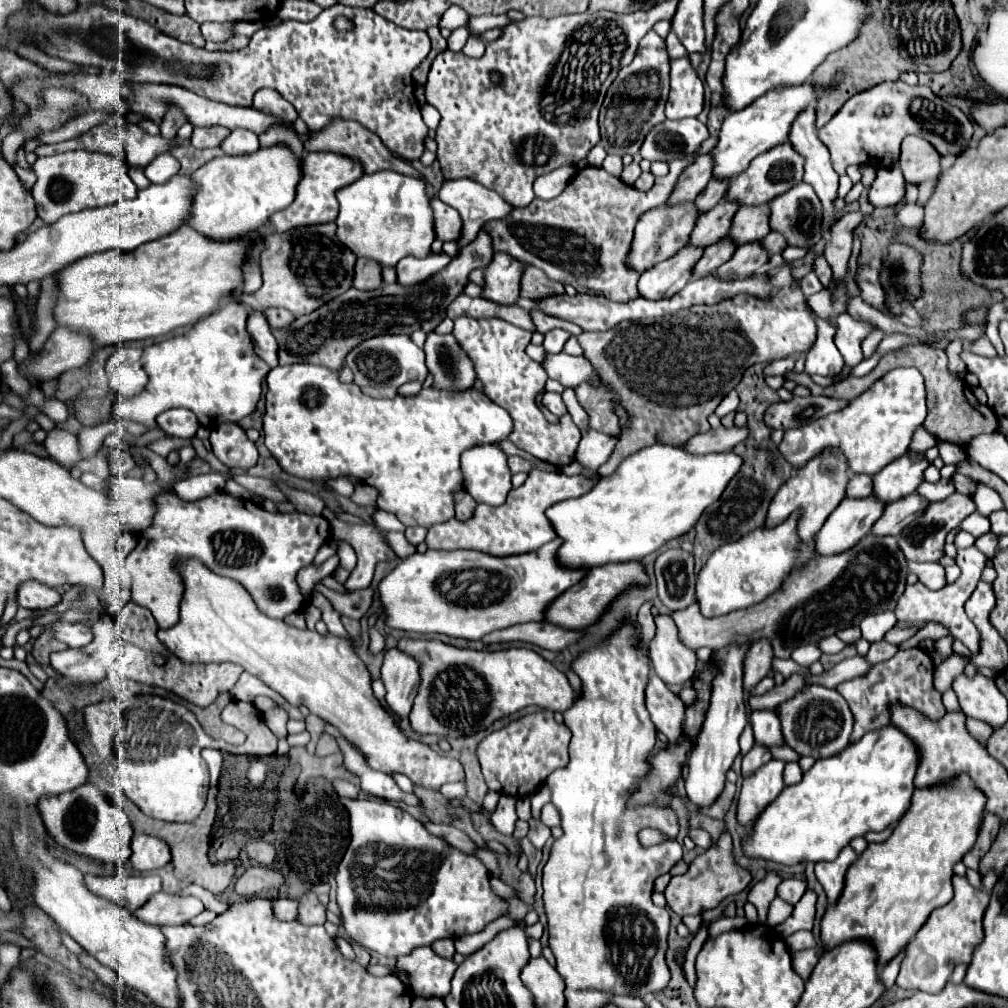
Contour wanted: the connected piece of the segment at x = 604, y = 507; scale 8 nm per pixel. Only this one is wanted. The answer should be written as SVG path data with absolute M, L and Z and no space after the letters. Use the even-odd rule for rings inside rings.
M653 444L637 450L627 456L627 460L607 478L601 478L599 484L579 496L569 498L565 502L557 502L547 510L547 518L551 520L559 538L563 538L563 546L557 550L559 562L569 568L593 568L607 562L629 562L641 560L647 554L659 550L665 542L687 534L701 514L721 498L725 486L739 472L743 458L735 452L721 454L691 454L683 446L671 444Z

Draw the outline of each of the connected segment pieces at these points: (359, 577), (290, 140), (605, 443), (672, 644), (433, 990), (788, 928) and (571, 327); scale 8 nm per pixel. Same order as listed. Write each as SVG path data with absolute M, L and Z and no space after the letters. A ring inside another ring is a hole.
M333 520L333 530L331 532L333 532L333 538L351 542L351 546L357 552L357 566L353 568L351 576L345 582L345 586L351 592L367 588L371 584L377 562L385 562L385 560L395 558L393 550L385 544L383 536L369 524L353 526L353 524Z
M273 124L273 126L269 126L263 134L259 134L259 146L263 146L263 148L273 146L273 144L277 144L277 142L287 144L297 156L303 154L303 144L301 144L299 136L295 134L293 128L285 126L285 124Z
M589 430L589 432L583 434L583 438L581 438L581 442L579 442L575 460L577 460L583 468L589 468L589 470L597 472L597 468L607 462L607 458L611 456L613 448L615 448L613 436L601 434L601 432L597 432L597 430Z
M657 614L655 624L657 634L649 646L655 674L665 684L683 684L691 680L697 666L695 652L689 652L689 648L677 640L677 628L669 614Z
M415 948L409 956L397 958L397 972L407 974L411 990L421 998L445 998L455 970L453 960L437 956L431 948Z
M809 888L803 894L803 898L795 904L791 916L783 924L779 924L775 928L775 932L781 934L785 940L787 936L791 936L797 930L811 930L813 922L815 922L815 902L817 902L817 894Z
M533 310L531 316L533 316L533 322L537 324L537 332L541 332L541 334L545 334L545 332L549 332L553 328L565 328L565 330L569 330L575 336L579 336L583 332L581 326L577 326L577 324L573 324L569 320L561 320L561 318L549 316L549 314L541 312L541 310Z

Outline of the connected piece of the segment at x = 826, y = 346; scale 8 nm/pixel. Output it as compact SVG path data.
M817 320L817 338L807 352L805 372L819 374L819 376L835 376L843 368L843 356L837 350L833 336L837 332L837 320Z

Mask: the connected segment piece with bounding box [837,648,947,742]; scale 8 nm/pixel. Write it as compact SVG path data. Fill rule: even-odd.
M899 650L891 660L875 664L867 672L867 676L847 680L837 686L837 692L847 700L853 716L855 716L855 728L851 742L857 742L865 732L883 728L889 724L889 704L901 702L909 704L913 708L919 708L919 712L925 712L925 716L933 716L933 720L945 716L945 706L941 702L941 694L933 688L933 660L923 650Z

